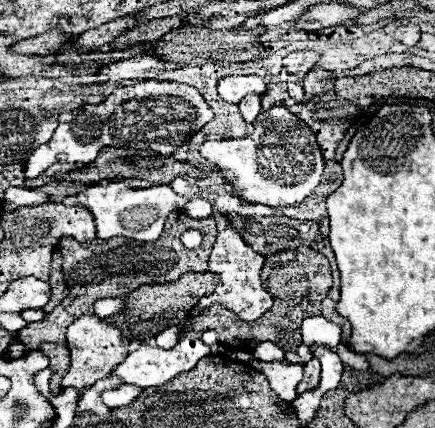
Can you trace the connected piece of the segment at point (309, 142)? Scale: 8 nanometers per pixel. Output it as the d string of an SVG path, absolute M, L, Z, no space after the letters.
M271 107L269 111L263 111L257 121L253 123L253 133L245 139L217 139L217 141L205 141L201 145L201 155L215 163L223 173L225 179L233 185L233 189L239 193L241 199L249 203L261 203L269 207L297 207L321 181L323 175L323 155L317 145L315 133L307 127L305 121L295 117L287 107Z

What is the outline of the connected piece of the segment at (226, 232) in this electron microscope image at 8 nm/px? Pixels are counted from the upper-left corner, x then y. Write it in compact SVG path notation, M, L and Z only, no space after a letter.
M227 225L223 231L219 231L217 241L213 245L211 259L209 259L209 271L219 275L219 283L217 283L211 297L203 297L199 301L199 305L191 311L191 317L197 315L199 311L203 311L205 307L213 305L213 303L223 303L227 309L237 313L243 321L259 319L273 305L273 297L263 289L263 283L259 277L263 261L265 261L265 257L255 253L231 225Z

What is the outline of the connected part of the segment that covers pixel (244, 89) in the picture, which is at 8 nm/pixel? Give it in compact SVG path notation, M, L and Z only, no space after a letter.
M231 75L231 77L223 77L219 81L219 95L227 103L237 105L249 93L265 95L267 93L267 83L257 75L239 75L239 77Z

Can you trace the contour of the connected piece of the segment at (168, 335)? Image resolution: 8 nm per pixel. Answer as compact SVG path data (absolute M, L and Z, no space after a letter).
M177 325L177 327L167 327L165 331L161 331L161 333L155 337L157 345L159 345L159 347L163 347L163 349L175 347L175 343L179 341L179 333L181 333L181 327L183 327L183 325Z

